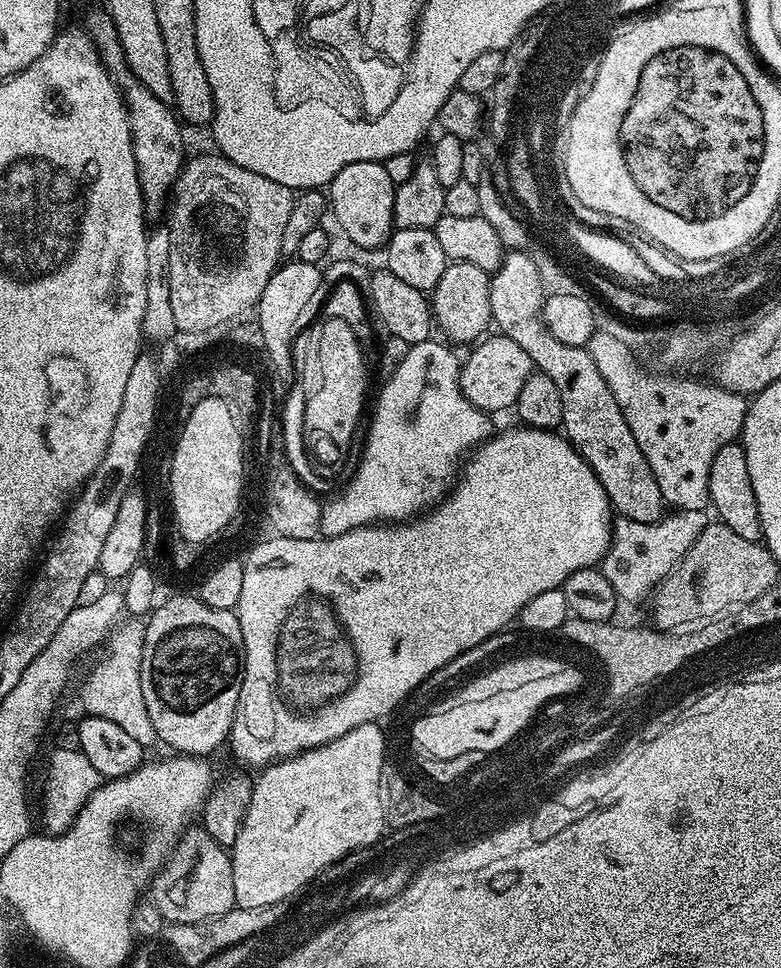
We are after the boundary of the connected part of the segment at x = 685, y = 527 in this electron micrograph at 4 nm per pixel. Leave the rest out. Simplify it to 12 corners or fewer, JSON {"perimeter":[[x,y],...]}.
{"perimeter":[[704,510],[617,519],[598,567],[647,601],[710,523]]}

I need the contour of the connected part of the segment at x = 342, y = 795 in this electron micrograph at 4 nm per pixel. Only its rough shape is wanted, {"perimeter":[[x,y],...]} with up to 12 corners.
{"perimeter":[[379,723],[267,765],[230,855],[268,906],[380,829]]}

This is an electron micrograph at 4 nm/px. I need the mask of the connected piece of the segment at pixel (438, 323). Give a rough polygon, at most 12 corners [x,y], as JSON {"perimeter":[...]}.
{"perimeter":[[458,260],[430,293],[439,335],[479,341],[492,324],[489,273]]}

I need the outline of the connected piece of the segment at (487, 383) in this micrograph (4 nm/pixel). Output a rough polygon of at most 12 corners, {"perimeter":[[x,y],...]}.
{"perimeter":[[503,334],[463,357],[462,394],[489,414],[509,411],[534,371]]}

